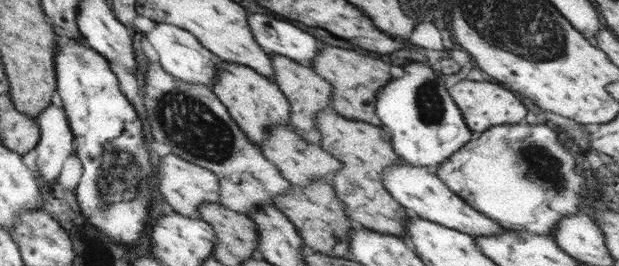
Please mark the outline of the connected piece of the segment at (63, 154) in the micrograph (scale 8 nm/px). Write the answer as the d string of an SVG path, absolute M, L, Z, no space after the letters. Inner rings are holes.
M53 103L37 115L41 139L36 150L38 176L52 183L57 181L66 159L73 154L73 135L64 108Z

